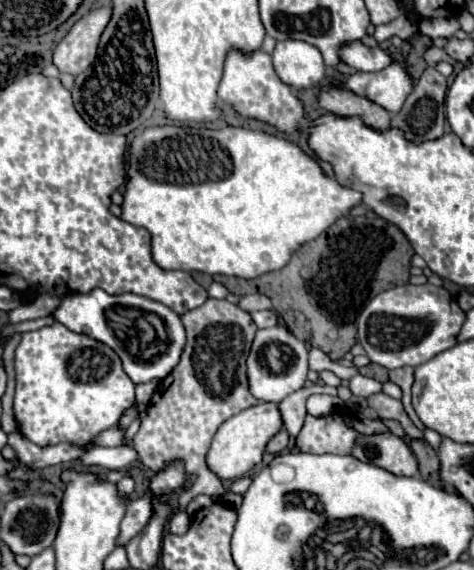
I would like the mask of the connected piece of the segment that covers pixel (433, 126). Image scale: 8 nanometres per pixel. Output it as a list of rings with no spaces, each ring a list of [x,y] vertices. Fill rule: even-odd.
[[[427,67],[419,77],[413,93],[407,97],[403,109],[391,119],[391,125],[403,129],[405,137],[413,141],[441,137],[445,133],[445,93],[447,93],[447,79],[435,67]]]

